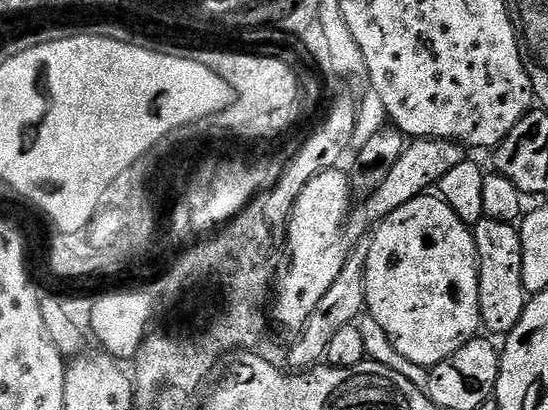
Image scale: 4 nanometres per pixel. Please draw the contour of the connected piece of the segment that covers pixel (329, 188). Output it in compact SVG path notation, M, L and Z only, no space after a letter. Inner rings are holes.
M416 138L403 147L403 155L373 193L351 214L353 191L350 177L339 168L322 170L313 175L301 189L287 221L285 240L291 245L286 251L286 267L273 286L273 305L269 314L283 330L302 331L313 315L317 304L332 287L345 267L348 254L355 242L366 235L380 220L420 194L438 187L441 176L446 176L457 164L465 161L465 150L458 142L444 138ZM275 302L275 307L274 306Z

